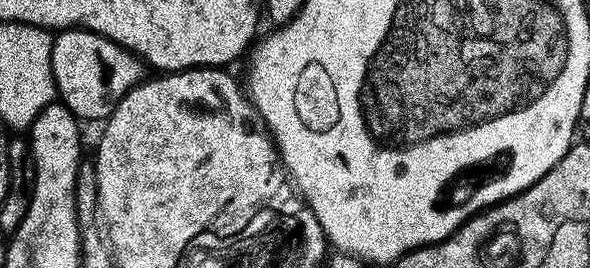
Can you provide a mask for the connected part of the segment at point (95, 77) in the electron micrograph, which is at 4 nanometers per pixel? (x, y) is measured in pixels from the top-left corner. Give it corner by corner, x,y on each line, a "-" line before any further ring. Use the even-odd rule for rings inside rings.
73,28
55,35
51,50
52,75
61,103
73,115
86,120
106,120
116,101
145,81
150,68
143,59
123,47
88,30
-
104,47
104,54
101,54

